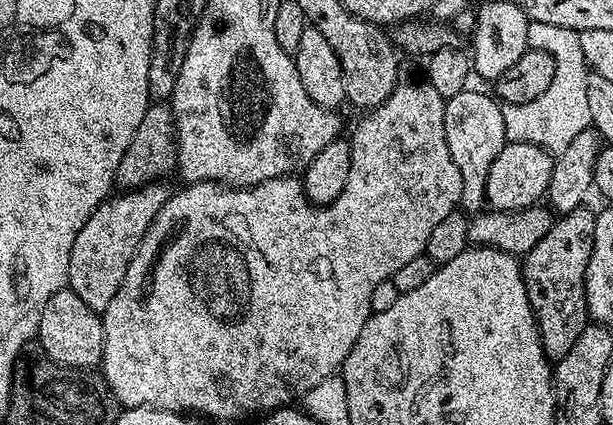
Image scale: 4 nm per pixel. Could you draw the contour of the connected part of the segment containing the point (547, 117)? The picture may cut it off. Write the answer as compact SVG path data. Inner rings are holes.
M528 21L527 45L532 50L549 52L555 61L553 80L549 88L537 100L521 107L521 112L507 112L504 116L507 142L537 144L543 150L558 154L573 144L575 137L591 126L589 96L585 96L589 67L585 52L581 52L579 31L557 28L557 24L541 24Z

